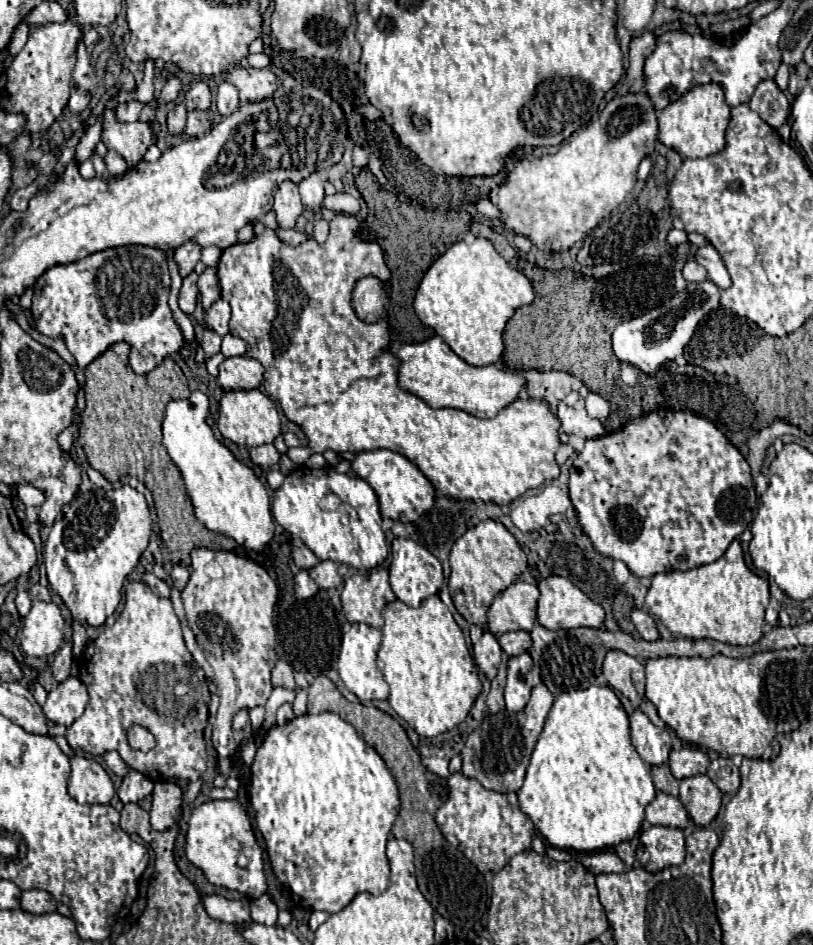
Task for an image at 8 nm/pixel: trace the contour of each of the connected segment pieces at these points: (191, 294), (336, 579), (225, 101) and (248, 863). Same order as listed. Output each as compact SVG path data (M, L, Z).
M192 272L184 278L182 282L182 288L180 288L180 296L178 296L178 306L182 312L186 314L192 314L194 308L196 308L196 300L198 300L198 286L196 286L196 280L198 280L198 274Z
M318 562L314 568L308 570L310 578L320 586L320 588L338 588L342 584L342 576L338 574L338 564L336 562Z
M220 82L216 94L216 108L220 116L228 116L238 108L238 92L228 82Z
M208 800L192 812L186 830L186 856L216 886L238 890L250 898L260 898L266 892L262 848L238 800Z

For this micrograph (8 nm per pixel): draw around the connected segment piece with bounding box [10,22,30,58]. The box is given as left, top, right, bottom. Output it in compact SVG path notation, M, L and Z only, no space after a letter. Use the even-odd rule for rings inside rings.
M20 22L18 28L14 30L14 36L12 36L12 50L10 50L10 56L12 56L12 58L24 48L24 44L26 44L26 40L28 40L28 32L30 32L30 26L24 24L24 22Z

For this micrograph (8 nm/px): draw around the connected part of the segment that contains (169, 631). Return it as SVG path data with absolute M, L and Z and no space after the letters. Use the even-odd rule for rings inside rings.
M128 582L122 614L110 628L86 646L78 668L80 680L88 688L90 702L84 714L66 732L66 740L72 750L80 748L92 756L116 750L130 768L142 772L154 782L196 780L204 774L204 728L208 718L208 704L204 704L204 696L208 702L210 692L204 672L184 644L180 620L168 598L156 596L144 582ZM136 676L140 676L144 692L154 696L156 712L144 704L142 694L136 690ZM122 722L144 722L144 728L148 728L156 738L154 750L132 750Z

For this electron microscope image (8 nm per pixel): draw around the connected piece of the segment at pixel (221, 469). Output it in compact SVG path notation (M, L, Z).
M194 390L184 400L170 400L166 404L166 414L162 422L162 444L186 482L196 518L208 530L222 532L234 538L244 548L260 552L274 536L274 520L270 514L268 492L264 484L254 476L254 472L246 464L238 462L234 454L216 440L212 428L206 424L206 418L208 398L200 390Z

